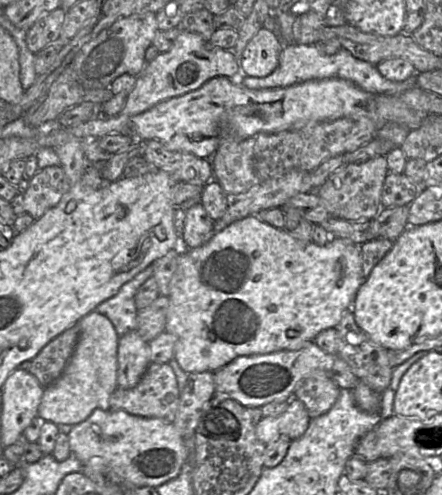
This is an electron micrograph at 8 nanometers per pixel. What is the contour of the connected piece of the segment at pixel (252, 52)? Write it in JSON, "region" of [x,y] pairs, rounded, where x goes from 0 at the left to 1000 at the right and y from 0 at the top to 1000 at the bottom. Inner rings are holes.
{"region":[[[595,51],[550,101],[545,141],[557,154],[606,154],[629,135],[638,99],[636,79]]]}

